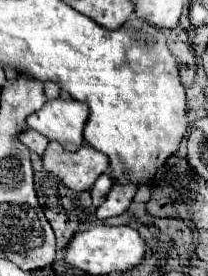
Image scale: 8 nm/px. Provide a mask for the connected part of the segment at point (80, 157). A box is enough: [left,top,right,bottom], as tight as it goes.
[42,141,108,191]

